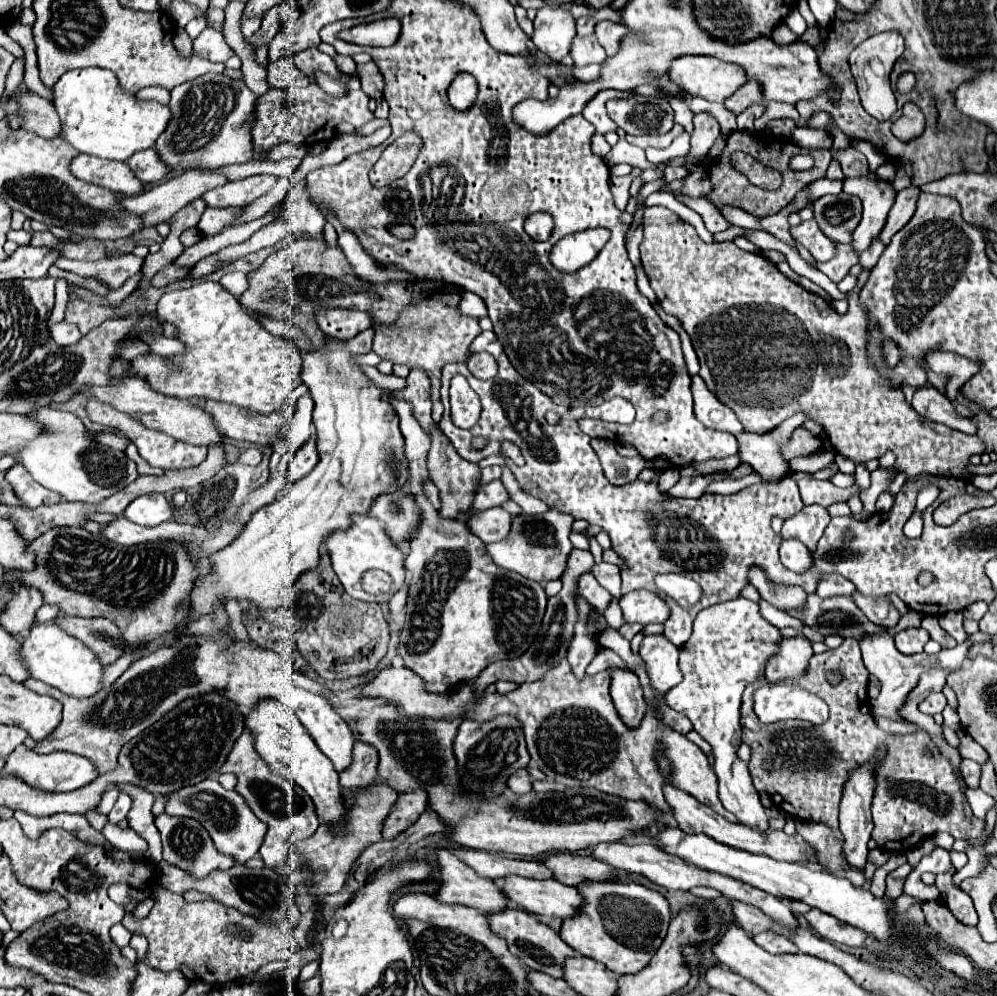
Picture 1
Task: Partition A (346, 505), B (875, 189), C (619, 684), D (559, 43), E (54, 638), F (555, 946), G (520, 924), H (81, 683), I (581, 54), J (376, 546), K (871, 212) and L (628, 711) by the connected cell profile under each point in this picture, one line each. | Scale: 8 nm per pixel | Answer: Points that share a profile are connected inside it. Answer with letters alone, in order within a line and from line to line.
A
B K
C L
D
E H
F G
I
J

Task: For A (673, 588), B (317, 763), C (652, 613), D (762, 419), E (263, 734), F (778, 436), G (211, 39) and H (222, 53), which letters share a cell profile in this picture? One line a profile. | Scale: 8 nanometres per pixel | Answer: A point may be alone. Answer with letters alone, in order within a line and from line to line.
A
B E
C
D
F
G H

